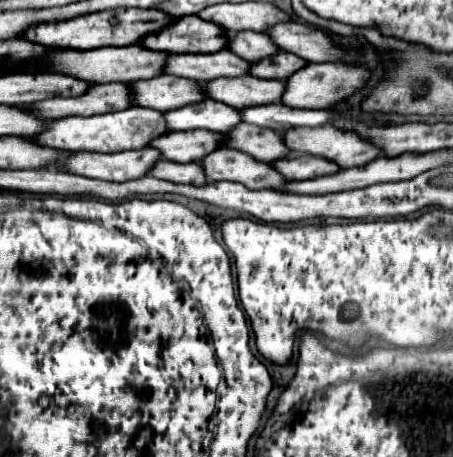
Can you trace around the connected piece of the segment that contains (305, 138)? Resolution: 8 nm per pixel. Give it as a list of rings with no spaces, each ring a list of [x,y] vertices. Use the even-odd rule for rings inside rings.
[[[334,126],[288,128],[282,132],[282,140],[292,152],[322,156],[340,168],[362,166],[378,156],[378,148],[366,144],[352,132],[342,132]]]

